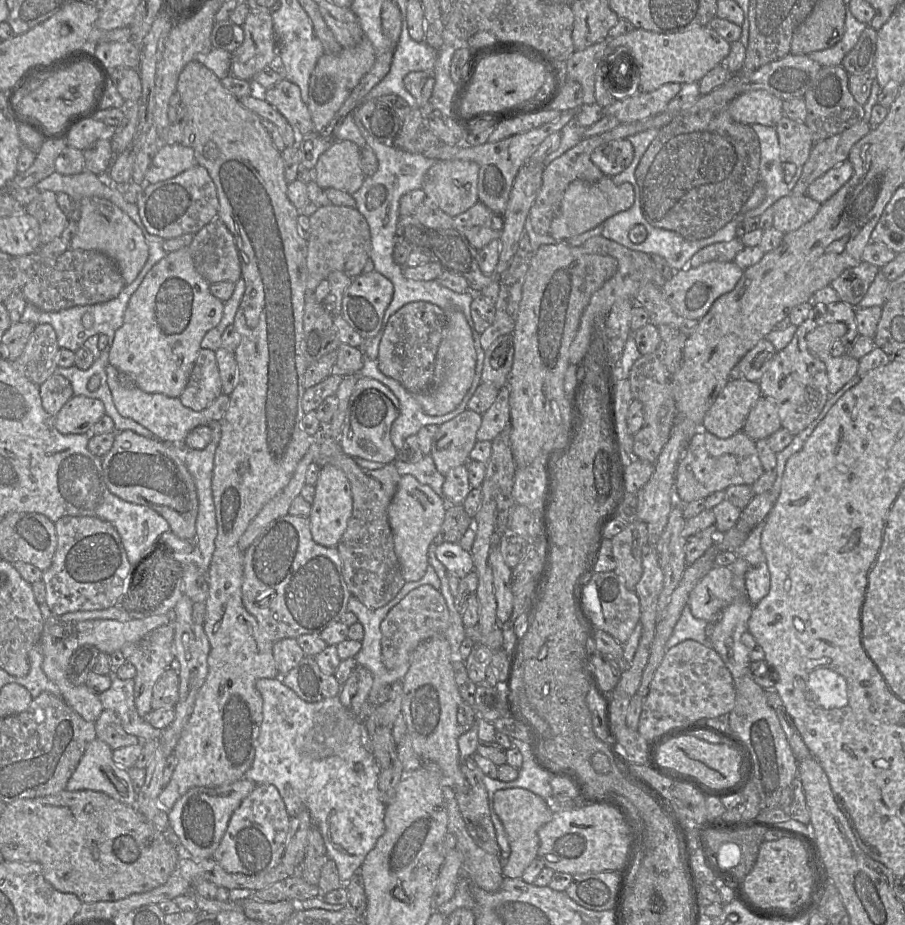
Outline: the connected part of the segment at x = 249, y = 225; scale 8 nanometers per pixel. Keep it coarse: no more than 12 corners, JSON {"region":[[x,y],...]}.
{"region":[[202,63],[179,75],[245,291],[220,420],[208,674],[159,795],[245,778],[280,676],[238,542],[313,443],[308,243],[281,151]]}

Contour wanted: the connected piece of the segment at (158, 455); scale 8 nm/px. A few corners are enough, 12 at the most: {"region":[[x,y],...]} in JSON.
{"region":[[117,432],[108,489],[194,540],[197,489],[182,445]]}

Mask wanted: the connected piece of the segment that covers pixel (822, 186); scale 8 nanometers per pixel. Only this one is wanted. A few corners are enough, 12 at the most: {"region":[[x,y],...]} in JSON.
{"region":[[847,160],[813,181],[807,195],[823,204],[853,175]]}

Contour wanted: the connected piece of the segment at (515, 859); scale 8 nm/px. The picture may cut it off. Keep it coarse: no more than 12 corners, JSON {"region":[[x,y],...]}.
{"region":[[527,789],[496,791],[511,849],[503,875],[521,878],[538,856],[553,805]]}

